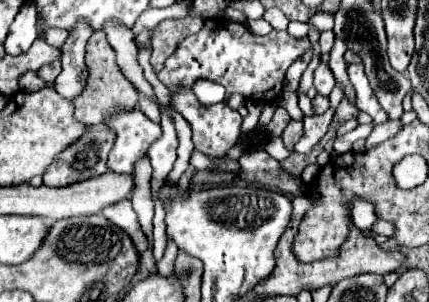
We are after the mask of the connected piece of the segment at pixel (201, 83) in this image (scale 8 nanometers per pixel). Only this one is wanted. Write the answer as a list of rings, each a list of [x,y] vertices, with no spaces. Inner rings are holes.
[[[197,79],[193,83],[193,93],[205,105],[215,105],[215,103],[225,99],[225,87],[217,85],[213,81],[207,81],[207,79]]]

